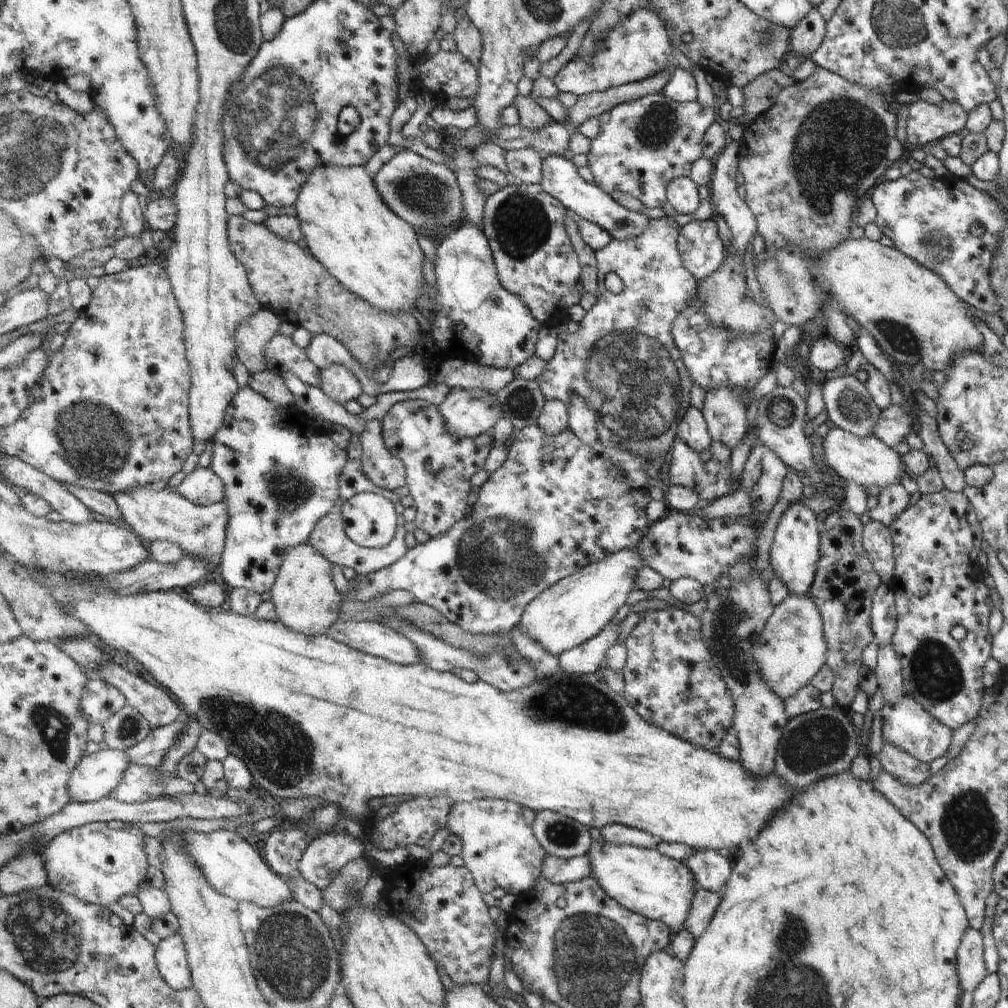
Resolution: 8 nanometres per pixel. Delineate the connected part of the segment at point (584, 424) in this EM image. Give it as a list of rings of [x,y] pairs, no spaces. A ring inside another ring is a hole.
[[[573,396],[568,406],[570,415],[569,427],[573,433],[587,446],[595,446],[600,441],[597,424],[600,422],[599,412],[591,408],[585,397]]]

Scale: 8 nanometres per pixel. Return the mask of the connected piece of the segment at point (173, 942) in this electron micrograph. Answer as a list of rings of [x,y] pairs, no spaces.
[[[180,933],[163,939],[156,947],[156,958],[161,975],[174,990],[194,988],[192,967],[189,965],[188,947]]]

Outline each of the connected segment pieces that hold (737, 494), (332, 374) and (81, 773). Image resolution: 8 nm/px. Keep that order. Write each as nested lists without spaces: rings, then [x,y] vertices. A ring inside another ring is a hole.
[[[738,488],[726,496],[712,500],[709,506],[697,513],[703,519],[750,516],[749,496]]]
[[[332,364],[321,372],[321,386],[327,398],[331,398],[337,404],[344,404],[349,400],[357,401],[357,398],[364,394],[363,386],[355,374],[349,372],[349,368]]]
[[[116,749],[85,756],[70,780],[72,803],[91,803],[113,794],[131,766],[129,760],[129,754]]]

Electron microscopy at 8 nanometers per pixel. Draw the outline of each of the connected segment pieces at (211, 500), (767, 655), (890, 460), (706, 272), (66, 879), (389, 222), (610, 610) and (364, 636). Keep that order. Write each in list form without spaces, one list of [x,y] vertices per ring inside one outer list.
[[[196,467],[176,490],[199,506],[210,506],[225,499],[225,484],[210,467]]]
[[[788,594],[773,607],[761,632],[760,644],[752,649],[760,668],[761,680],[785,701],[795,690],[808,685],[809,680],[825,663],[826,643],[817,606],[805,594]]]
[[[834,427],[827,432],[824,438],[821,438],[821,446],[826,469],[833,471],[845,482],[853,482],[863,487],[884,488],[900,481],[901,472],[903,472],[900,456],[874,437],[857,437]]]
[[[713,219],[686,224],[678,247],[684,265],[698,282],[711,277],[723,264],[723,246]]]
[[[103,822],[87,824],[59,834],[40,856],[51,886],[81,902],[107,908],[127,894],[137,896],[141,884],[147,882],[147,868],[151,866],[145,850],[147,838],[135,824],[121,830],[111,830]]]
[[[317,166],[296,203],[296,212],[297,218],[301,220],[301,227],[304,228],[307,249],[346,290],[357,294],[377,310],[393,314],[411,314],[412,309],[417,310],[417,300],[423,294],[421,289],[425,283],[423,260],[426,258],[419,246],[417,236],[420,234],[385,204],[373,182],[372,174],[367,172],[365,166]]]
[[[638,547],[625,548],[600,562],[593,562],[535,598],[521,618],[521,628],[529,638],[533,636],[533,640],[543,644],[547,652],[561,657],[567,650],[596,638],[609,625],[619,608],[625,606],[631,590],[636,589],[637,574],[645,566]]]
[[[337,620],[327,635],[355,650],[388,659],[399,665],[423,663],[419,648],[407,636],[378,621]]]

